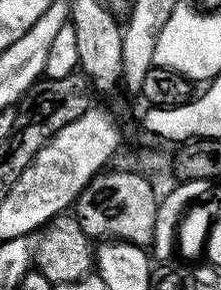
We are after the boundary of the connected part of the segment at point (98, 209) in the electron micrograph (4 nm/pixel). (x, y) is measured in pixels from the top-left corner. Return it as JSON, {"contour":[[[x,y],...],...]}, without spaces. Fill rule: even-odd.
{"contour":[[[102,170],[94,176],[92,182],[77,196],[75,215],[81,222],[81,228],[90,238],[98,238],[102,241],[125,241],[129,244],[149,246],[153,243],[155,234],[155,222],[157,221],[157,206],[159,196],[153,193],[153,188],[144,180],[146,177],[140,171],[137,172],[109,172]]]}

